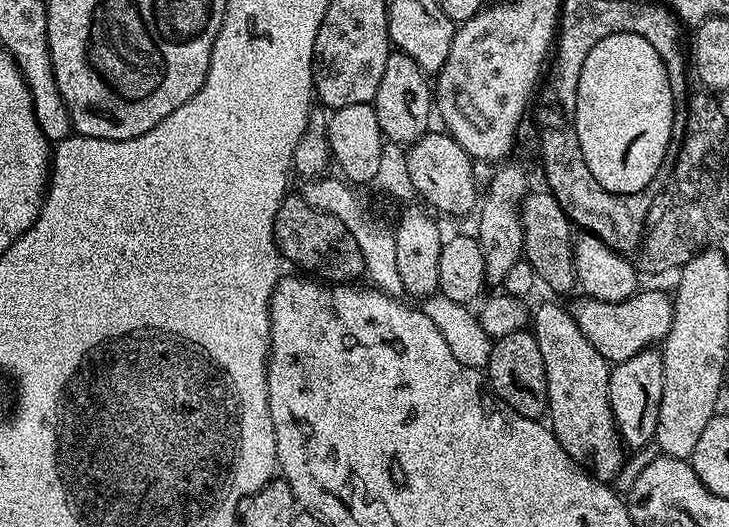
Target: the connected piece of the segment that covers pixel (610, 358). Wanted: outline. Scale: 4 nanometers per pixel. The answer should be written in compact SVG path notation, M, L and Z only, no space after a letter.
M638 290L629 300L622 302L602 302L585 295L581 295L579 299L570 304L574 322L578 322L578 330L586 334L586 342L590 342L590 346L594 346L594 350L598 350L598 354L602 354L602 358L612 366L659 345L672 328L674 300L669 293L667 296L664 292Z

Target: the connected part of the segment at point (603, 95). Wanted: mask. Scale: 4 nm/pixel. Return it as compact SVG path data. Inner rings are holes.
M638 34L602 38L582 66L574 121L590 174L606 192L641 192L662 166L670 126L674 126L674 94L658 50Z

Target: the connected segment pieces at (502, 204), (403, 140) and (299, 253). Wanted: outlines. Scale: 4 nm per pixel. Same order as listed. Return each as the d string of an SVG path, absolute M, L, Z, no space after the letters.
M513 162L505 163L492 176L488 184L488 197L483 197L478 208L480 221L476 224L474 235L480 243L484 278L489 285L500 284L512 272L516 263L521 263L524 255L524 227L520 221L520 202L528 195L530 185L528 176Z
M389 51L386 71L382 73L382 82L378 82L374 107L378 114L378 126L384 131L389 145L407 146L418 142L418 138L429 132L431 124L428 123L434 120L434 88L414 58L404 52Z
M298 194L283 200L275 215L275 242L281 257L327 283L353 283L365 275L365 258L357 239L341 219L326 211L319 211Z

